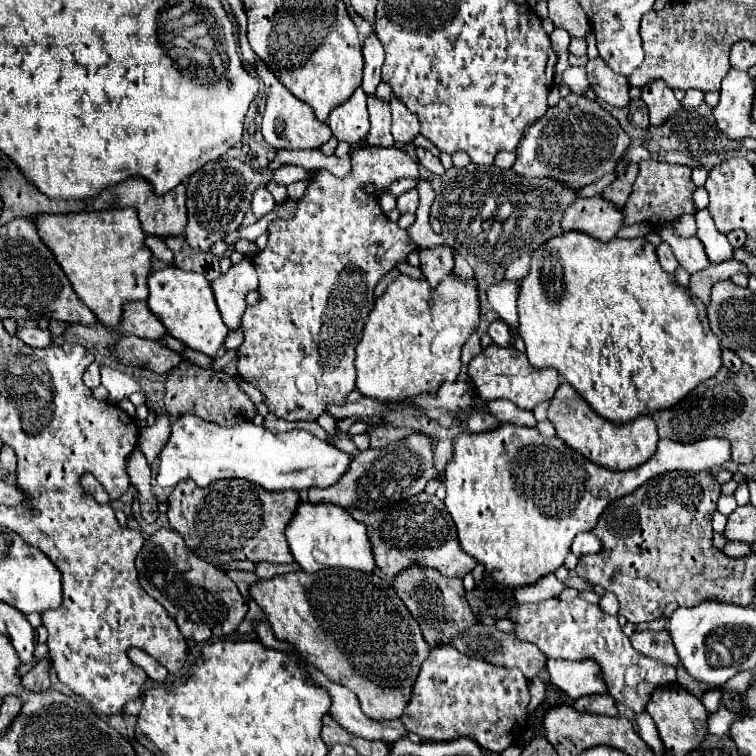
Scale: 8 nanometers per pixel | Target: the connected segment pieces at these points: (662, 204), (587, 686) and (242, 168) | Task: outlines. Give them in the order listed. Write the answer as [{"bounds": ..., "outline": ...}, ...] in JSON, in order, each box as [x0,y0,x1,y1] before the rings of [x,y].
[{"bounds":[625,163,697,225],"outline":[[[661,163],[661,171],[647,171],[641,173],[641,179],[637,179],[637,189],[633,189],[629,201],[625,203],[625,225],[633,225],[639,221],[651,223],[651,225],[663,225],[679,219],[681,215],[695,215],[697,207],[693,203],[693,191],[695,183],[691,179],[691,167],[687,165],[671,165]]]},{"bounds":[547,659,609,699],"outline":[[[549,659],[547,677],[549,677],[549,683],[557,685],[561,691],[565,691],[573,699],[579,699],[581,695],[609,693],[609,689],[605,689],[605,679],[601,679],[601,667],[597,667],[593,659],[585,663]]]},{"bounds":[185,159,269,253],"outline":[[[219,159],[205,163],[203,169],[195,171],[187,181],[187,213],[189,223],[185,227],[187,243],[203,253],[209,253],[211,247],[225,239],[227,233],[241,227],[247,207],[251,205],[253,191],[259,185],[267,185],[269,177],[261,175],[261,169],[251,169],[239,159]]]}]

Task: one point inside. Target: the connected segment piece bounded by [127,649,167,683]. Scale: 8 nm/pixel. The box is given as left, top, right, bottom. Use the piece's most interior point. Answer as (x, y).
(157, 673)

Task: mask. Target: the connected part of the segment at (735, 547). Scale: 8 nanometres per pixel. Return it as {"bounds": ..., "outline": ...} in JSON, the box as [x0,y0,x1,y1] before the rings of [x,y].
{"bounds":[722,542,750,559],"outline":[[[727,542],[722,551],[728,557],[737,559],[750,553],[750,545],[744,542]]]}

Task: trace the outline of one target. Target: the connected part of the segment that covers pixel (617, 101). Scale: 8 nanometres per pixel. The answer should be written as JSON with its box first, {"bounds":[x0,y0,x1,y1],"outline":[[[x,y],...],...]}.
{"bounds":[587,57,629,107],"outline":[[[599,57],[589,59],[587,75],[591,81],[591,89],[603,101],[607,101],[613,107],[625,107],[629,103],[627,79],[623,75],[617,75],[615,71],[611,71],[605,61],[601,61]]]}

